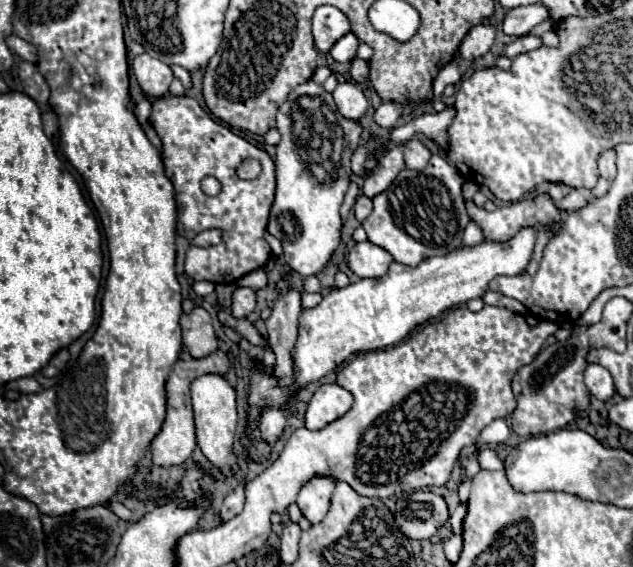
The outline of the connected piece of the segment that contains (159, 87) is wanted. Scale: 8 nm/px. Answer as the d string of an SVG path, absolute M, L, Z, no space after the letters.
M139 54L133 60L133 74L139 82L139 86L151 96L151 98L159 98L169 94L169 84L173 80L173 72L171 68L149 56L149 54Z

